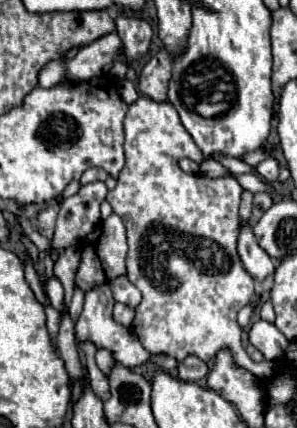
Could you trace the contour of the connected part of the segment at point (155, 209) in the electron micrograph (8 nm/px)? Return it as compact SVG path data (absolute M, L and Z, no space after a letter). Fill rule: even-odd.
M141 96L129 106L125 118L125 168L119 174L115 190L107 194L107 202L127 226L127 278L143 294L141 304L135 308L133 332L149 352L165 352L179 362L187 356L209 362L221 348L229 348L239 366L261 380L269 380L277 372L275 364L267 362L267 366L263 366L249 360L241 344L241 328L237 326L237 312L247 306L255 294L255 280L243 270L235 250L243 188L235 178L215 180L203 174L185 174L179 168L179 160L183 152L191 150L191 144L193 138L181 126L179 116L169 102L155 102Z

